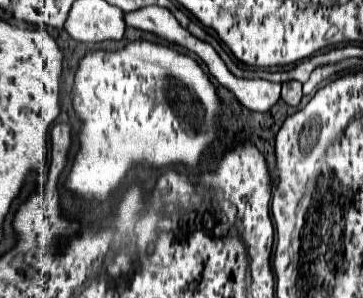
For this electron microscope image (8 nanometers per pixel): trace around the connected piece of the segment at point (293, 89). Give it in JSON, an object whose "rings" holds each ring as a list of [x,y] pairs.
{"rings":[[[290,81],[290,83],[284,83],[282,85],[282,99],[292,105],[292,107],[298,107],[300,99],[302,99],[302,83],[298,81]]]}

